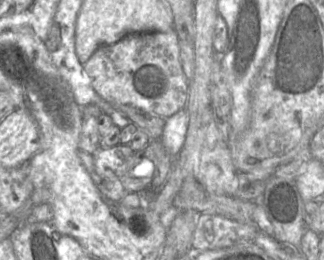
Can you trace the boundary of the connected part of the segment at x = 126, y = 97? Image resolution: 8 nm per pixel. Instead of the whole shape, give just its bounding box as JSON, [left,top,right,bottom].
[83,29,190,119]

